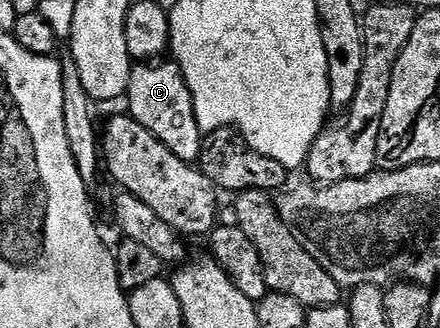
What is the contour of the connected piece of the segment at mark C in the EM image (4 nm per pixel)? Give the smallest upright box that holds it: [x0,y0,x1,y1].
[127,62,287,193]

